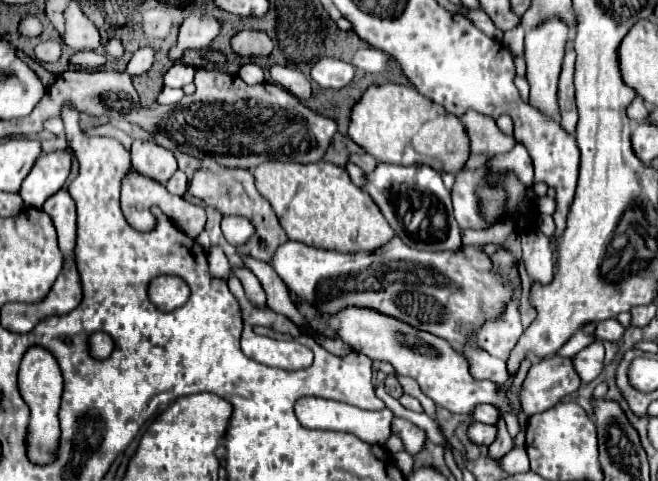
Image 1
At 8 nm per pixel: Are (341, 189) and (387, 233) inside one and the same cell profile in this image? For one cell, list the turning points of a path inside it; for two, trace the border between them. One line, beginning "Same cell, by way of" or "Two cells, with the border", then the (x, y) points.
Same cell, by way of (359, 206)

